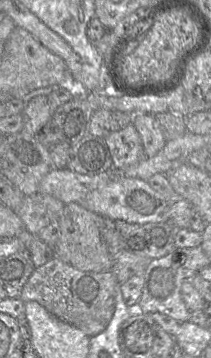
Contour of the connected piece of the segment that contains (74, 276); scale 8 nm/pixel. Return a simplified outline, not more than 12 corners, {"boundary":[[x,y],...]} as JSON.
{"boundary":[[55,256],[22,290],[91,338],[113,317],[112,271],[80,271]]}

